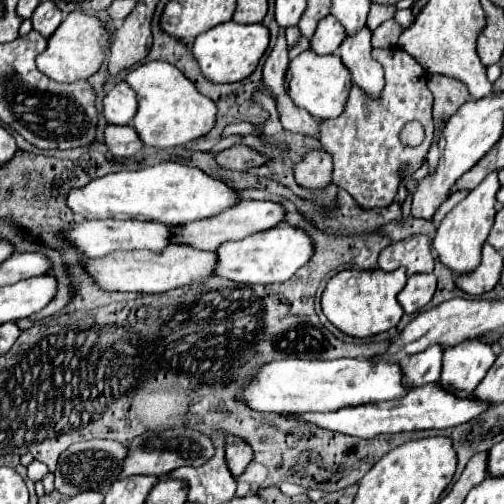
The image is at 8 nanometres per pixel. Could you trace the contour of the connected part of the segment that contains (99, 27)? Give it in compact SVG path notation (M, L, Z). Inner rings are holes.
M83 11L71 13L63 19L59 29L49 39L47 49L37 55L37 67L43 75L57 83L73 83L79 79L87 79L99 71L105 59L105 51L111 45L111 29L107 21L101 21L95 15L87 15Z

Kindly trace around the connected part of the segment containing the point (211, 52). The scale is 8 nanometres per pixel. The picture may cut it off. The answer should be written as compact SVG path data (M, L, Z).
M227 21L217 25L211 31L205 31L195 39L193 55L201 67L201 73L213 83L235 83L249 77L255 69L259 59L269 47L269 29L265 25L241 25L235 21Z

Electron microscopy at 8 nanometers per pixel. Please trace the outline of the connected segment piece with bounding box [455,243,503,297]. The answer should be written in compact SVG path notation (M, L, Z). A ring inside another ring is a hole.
M485 243L483 261L481 261L479 269L475 269L475 273L469 273L469 275L459 275L455 279L455 283L467 295L479 297L479 295L491 291L499 283L501 271L503 271L503 255Z

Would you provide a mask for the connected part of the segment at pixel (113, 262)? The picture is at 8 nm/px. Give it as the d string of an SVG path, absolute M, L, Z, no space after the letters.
M171 245L167 251L125 251L105 255L103 259L83 259L83 269L93 277L103 291L131 291L131 293L163 293L191 281L205 281L213 275L215 253L191 247Z

